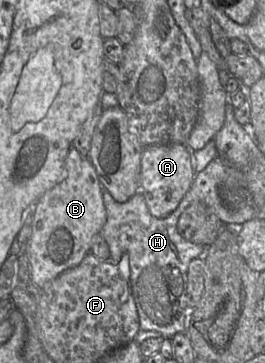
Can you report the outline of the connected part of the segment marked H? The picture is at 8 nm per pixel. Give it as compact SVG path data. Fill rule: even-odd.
M102 186L102 195L107 212L107 220L100 233L105 239L110 250L110 260L119 264L122 255L127 253L130 267L130 287L134 298L141 330L159 332L163 338L171 339L175 334L186 332L189 326L187 306L187 271L191 260L203 257L208 247L195 244L184 239L177 230L177 222L184 211L178 209L166 218L156 218L151 215L145 198L137 192L125 203L118 203L111 194Z

